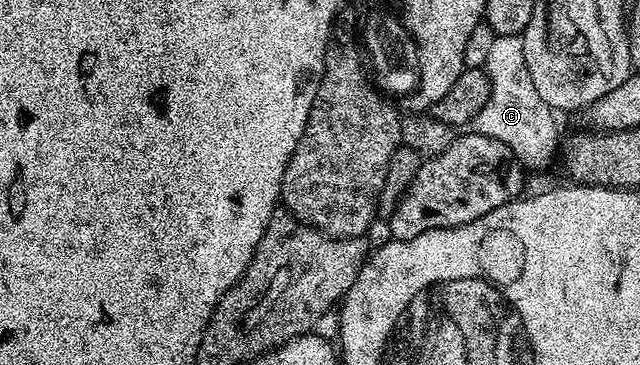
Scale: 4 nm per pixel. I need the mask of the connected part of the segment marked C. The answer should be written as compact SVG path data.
M497 36L494 46L490 46L483 70L491 83L490 96L475 118L475 131L505 144L525 169L544 168L555 156L557 159L562 135L552 121L553 109L538 98L538 90L534 90L534 82L530 82L523 39L520 36Z

